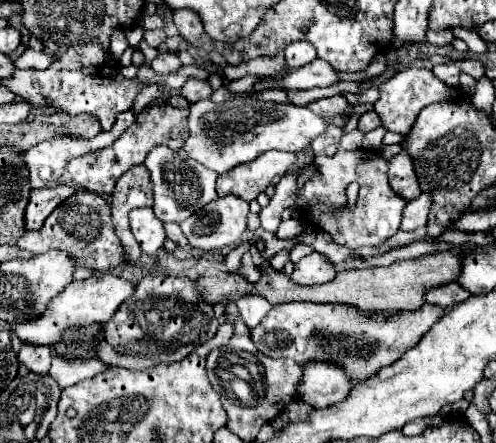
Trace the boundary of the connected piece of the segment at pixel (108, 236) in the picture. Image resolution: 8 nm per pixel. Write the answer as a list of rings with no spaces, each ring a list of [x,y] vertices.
[[[79,190],[75,196],[67,198],[61,206],[57,206],[57,210],[53,210],[49,214],[49,218],[45,220],[41,230],[27,230],[19,238],[17,246],[31,254],[41,254],[51,248],[65,250],[77,258],[79,266],[89,266],[89,268],[95,268],[97,272],[107,272],[107,270],[123,264],[123,256],[125,256],[121,240],[117,238],[117,234],[113,230],[109,204],[105,202],[105,198],[101,198],[99,194],[93,194],[89,190],[83,190],[83,192]]]

